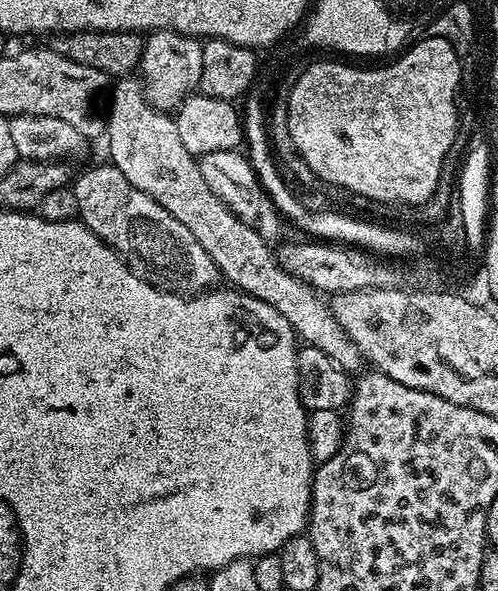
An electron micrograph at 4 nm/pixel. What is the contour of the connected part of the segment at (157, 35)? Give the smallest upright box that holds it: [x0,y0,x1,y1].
[140,29,204,110]

